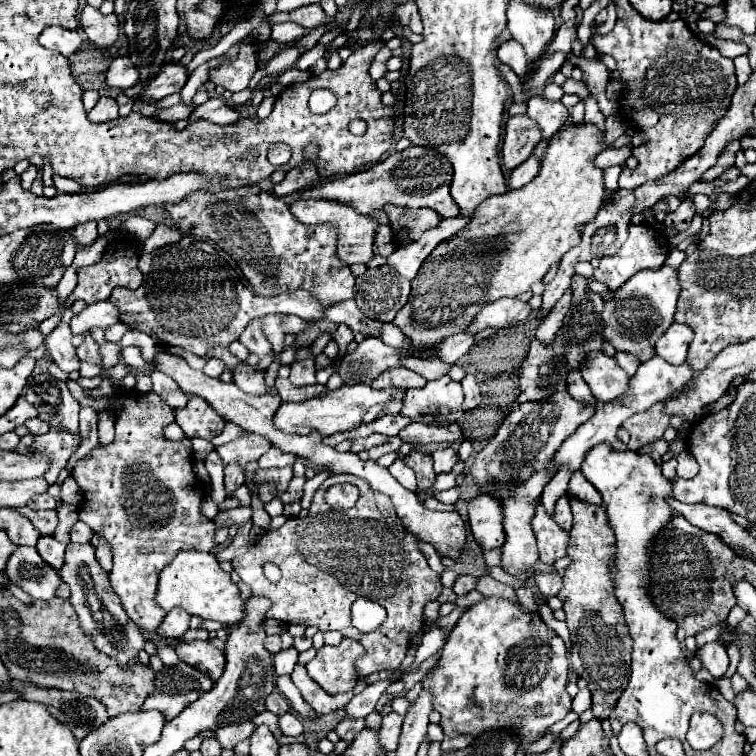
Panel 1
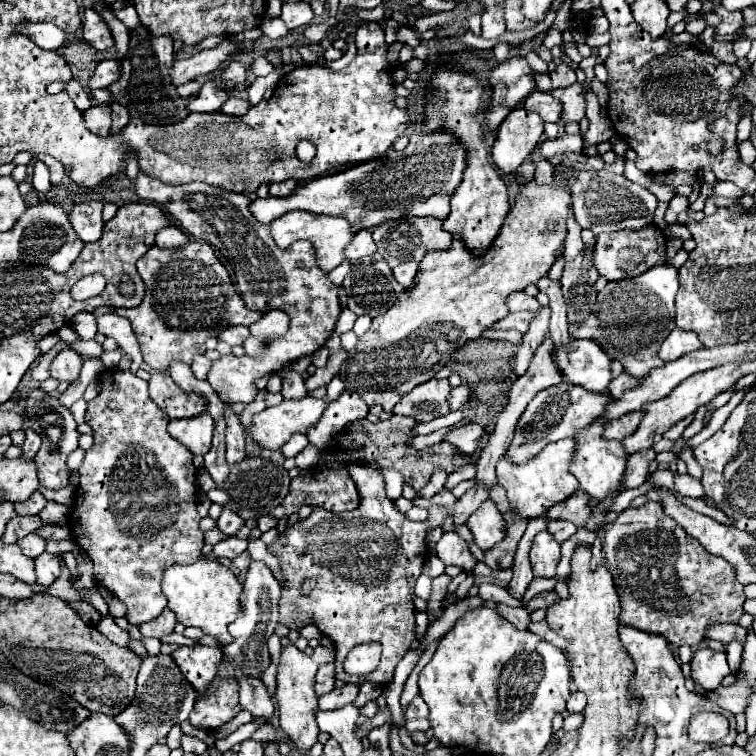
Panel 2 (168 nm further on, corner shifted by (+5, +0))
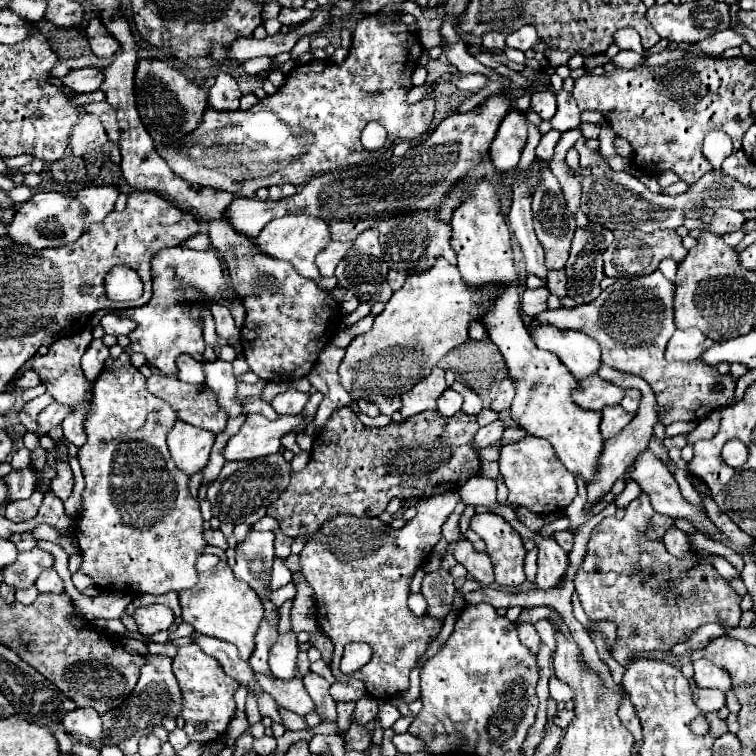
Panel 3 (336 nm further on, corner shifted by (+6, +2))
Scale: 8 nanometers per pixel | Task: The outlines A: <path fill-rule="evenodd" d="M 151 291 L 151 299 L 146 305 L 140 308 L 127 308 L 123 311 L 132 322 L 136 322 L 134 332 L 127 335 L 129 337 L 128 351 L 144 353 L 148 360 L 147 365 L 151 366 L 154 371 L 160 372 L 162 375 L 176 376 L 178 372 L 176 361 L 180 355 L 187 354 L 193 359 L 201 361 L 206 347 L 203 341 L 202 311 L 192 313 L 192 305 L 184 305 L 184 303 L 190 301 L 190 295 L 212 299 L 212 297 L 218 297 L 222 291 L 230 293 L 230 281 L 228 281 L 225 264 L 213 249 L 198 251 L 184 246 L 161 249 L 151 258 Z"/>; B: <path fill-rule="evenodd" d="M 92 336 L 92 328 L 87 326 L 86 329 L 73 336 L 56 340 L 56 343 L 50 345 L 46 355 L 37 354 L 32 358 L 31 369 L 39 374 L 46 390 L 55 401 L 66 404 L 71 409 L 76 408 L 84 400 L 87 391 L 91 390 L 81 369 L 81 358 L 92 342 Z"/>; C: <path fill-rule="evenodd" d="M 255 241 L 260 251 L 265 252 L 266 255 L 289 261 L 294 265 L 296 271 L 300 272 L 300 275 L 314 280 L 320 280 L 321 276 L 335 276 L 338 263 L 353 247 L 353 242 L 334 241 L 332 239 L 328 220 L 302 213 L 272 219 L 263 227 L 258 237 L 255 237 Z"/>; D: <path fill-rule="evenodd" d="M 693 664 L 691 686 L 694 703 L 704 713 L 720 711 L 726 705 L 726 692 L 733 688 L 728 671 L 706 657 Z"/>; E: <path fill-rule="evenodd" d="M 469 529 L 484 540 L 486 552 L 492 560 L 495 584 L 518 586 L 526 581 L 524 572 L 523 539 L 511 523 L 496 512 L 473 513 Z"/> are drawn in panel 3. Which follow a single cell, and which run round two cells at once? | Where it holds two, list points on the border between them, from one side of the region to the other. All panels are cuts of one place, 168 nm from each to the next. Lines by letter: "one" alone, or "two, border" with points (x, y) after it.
A: one
B: one
C: two, border (332, 239), (316, 258), (321, 275)
D: two, border (693, 679), (697, 686), (715, 687), (725, 692)
E: one

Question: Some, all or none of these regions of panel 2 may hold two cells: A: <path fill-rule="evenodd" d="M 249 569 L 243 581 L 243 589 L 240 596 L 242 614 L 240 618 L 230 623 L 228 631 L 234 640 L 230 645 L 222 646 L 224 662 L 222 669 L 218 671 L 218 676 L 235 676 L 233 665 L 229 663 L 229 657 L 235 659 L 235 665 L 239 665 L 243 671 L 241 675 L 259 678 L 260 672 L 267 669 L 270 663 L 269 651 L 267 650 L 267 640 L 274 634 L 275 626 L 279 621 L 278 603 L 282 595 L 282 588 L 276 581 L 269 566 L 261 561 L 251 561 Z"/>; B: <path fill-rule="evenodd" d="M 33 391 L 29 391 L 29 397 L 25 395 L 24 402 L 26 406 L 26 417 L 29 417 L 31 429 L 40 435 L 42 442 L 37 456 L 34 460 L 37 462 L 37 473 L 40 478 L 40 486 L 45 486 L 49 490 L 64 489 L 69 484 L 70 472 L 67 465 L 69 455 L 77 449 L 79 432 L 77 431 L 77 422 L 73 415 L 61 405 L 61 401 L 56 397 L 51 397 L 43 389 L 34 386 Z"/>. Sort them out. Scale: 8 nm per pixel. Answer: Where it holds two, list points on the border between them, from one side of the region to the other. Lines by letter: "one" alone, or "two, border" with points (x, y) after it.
A: one
B: one

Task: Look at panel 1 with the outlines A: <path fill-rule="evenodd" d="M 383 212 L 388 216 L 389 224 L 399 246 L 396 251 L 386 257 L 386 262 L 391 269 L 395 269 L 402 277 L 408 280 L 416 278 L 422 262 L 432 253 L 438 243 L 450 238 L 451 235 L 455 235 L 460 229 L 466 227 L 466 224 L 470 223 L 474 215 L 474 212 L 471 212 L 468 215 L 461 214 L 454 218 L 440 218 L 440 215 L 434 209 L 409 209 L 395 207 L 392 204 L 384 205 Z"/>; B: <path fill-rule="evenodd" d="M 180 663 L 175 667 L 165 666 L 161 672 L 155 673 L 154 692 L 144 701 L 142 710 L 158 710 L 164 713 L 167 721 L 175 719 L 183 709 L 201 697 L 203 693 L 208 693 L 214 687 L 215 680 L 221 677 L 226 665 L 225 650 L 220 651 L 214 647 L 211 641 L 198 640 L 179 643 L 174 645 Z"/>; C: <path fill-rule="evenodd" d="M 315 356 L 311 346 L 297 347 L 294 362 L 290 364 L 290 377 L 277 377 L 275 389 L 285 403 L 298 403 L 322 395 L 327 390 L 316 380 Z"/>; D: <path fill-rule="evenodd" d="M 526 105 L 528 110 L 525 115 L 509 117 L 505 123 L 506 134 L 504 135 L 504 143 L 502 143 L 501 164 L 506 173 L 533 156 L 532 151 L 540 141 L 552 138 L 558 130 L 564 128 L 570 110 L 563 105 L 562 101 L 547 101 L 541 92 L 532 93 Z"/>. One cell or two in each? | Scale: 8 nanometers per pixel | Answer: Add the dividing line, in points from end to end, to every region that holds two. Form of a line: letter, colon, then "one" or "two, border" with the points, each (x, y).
A: two, border (441, 219), (416, 240), (399, 246)
B: two, border (180, 662), (185, 662), (201, 670), (214, 680)
C: two, border (288, 379), (296, 385), (316, 383)
D: two, border (525, 115), (529, 116), (539, 126), (541, 140)

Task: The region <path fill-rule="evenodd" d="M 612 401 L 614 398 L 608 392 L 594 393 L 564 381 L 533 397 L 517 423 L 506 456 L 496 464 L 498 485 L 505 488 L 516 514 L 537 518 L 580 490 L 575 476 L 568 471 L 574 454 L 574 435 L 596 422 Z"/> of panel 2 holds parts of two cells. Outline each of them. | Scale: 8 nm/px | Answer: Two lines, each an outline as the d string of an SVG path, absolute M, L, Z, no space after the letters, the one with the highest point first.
M564 381L558 385L552 385L544 391L539 391L524 409L517 423L512 442L510 442L509 450L506 450L506 456L509 461L512 461L512 464L525 464L537 456L541 449L549 443L574 438L579 430L596 422L596 419L605 413L606 406L612 401L614 398L608 392L594 393Z
M574 438L549 443L537 456L525 464L512 464L507 456L501 457L496 464L497 482L505 488L507 498L516 514L527 518L537 518L544 515L553 505L570 499L580 490L575 476L568 471L574 454L574 444Z

